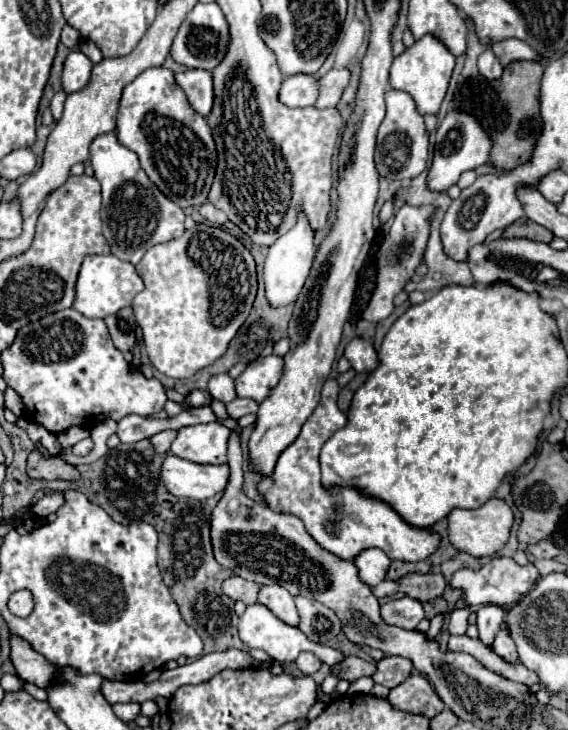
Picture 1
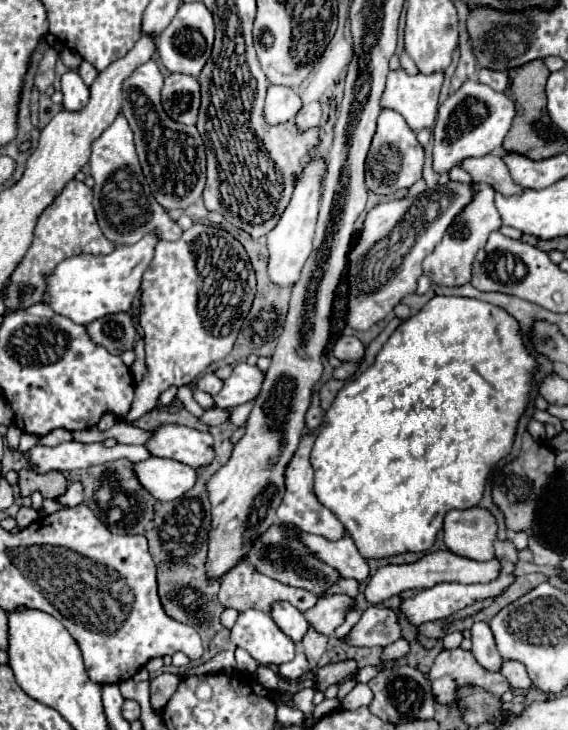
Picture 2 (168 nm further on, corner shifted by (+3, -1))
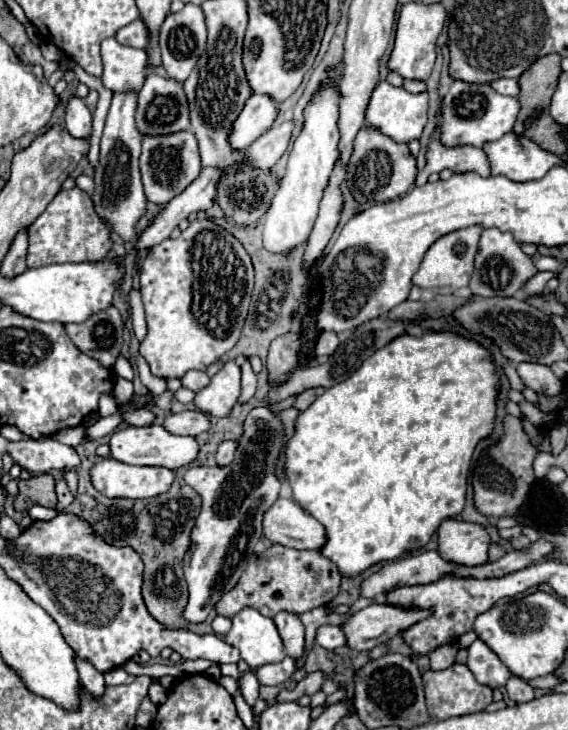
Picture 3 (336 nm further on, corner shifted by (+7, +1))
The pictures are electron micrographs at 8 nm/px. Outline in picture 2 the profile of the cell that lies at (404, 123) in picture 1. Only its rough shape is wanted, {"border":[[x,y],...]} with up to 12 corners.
{"border":[[385,108],[367,156],[367,188],[391,194],[421,178],[423,146]]}

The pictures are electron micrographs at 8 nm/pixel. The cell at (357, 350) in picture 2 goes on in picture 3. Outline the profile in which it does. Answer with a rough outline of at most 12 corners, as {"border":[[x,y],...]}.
{"border":[[321,332],[315,356],[333,354],[339,346],[335,332]]}

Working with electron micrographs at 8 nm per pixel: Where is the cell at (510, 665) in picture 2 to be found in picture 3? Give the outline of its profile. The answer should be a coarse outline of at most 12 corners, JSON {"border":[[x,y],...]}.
{"border":[[517,676],[509,678],[509,698],[517,704],[533,700],[533,688]]}

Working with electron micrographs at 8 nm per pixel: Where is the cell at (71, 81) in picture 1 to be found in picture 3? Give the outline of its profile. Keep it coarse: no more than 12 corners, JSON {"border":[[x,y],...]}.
{"border":[[77,96],[67,102],[65,128],[91,136],[91,112]]}

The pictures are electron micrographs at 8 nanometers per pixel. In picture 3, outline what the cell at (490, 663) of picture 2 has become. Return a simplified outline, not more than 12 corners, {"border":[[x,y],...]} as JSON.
{"border":[[481,640],[469,646],[467,668],[479,684],[505,686],[511,672]]}

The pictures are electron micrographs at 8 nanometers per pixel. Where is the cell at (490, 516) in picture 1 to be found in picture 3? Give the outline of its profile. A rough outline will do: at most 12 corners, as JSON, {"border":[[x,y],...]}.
{"border":[[449,518],[437,534],[443,560],[487,562],[491,540],[483,526]]}

